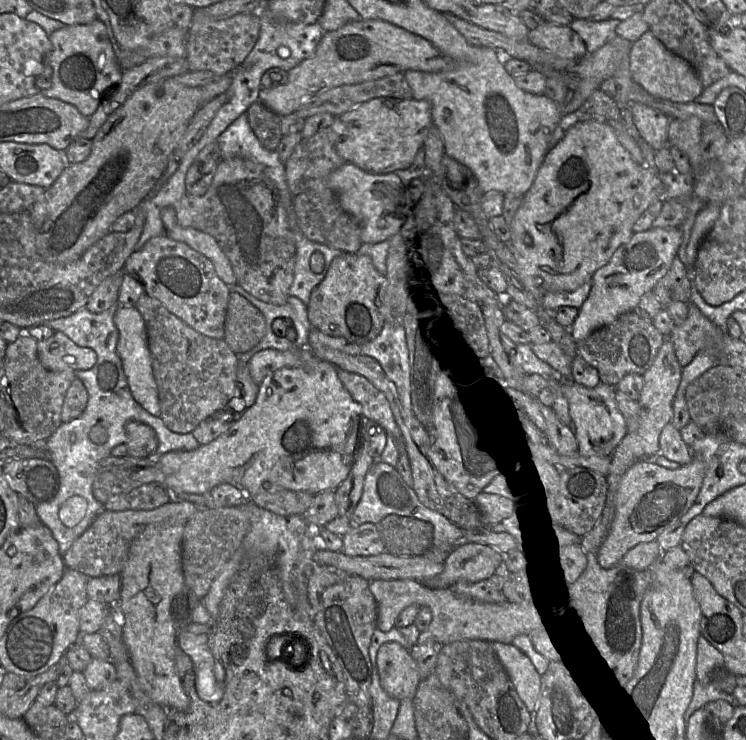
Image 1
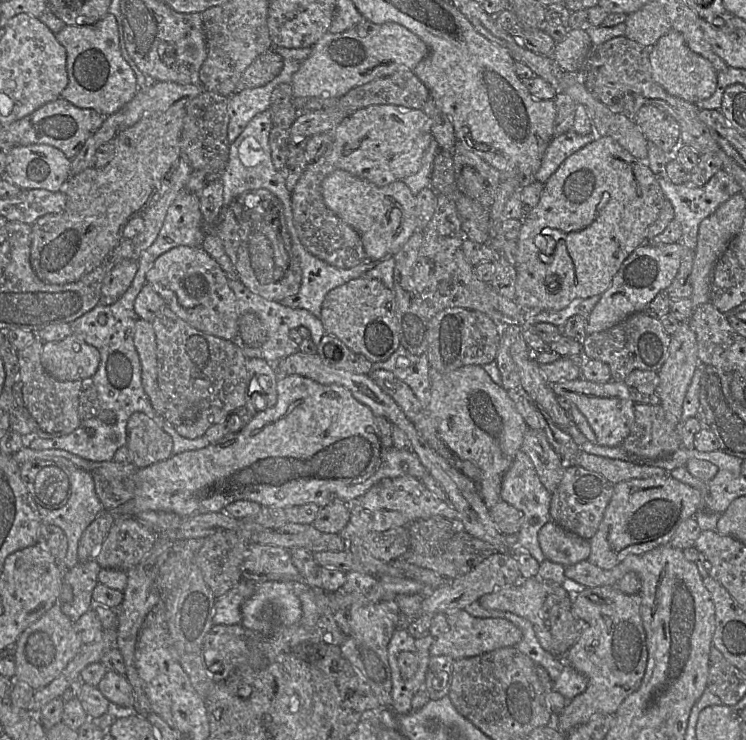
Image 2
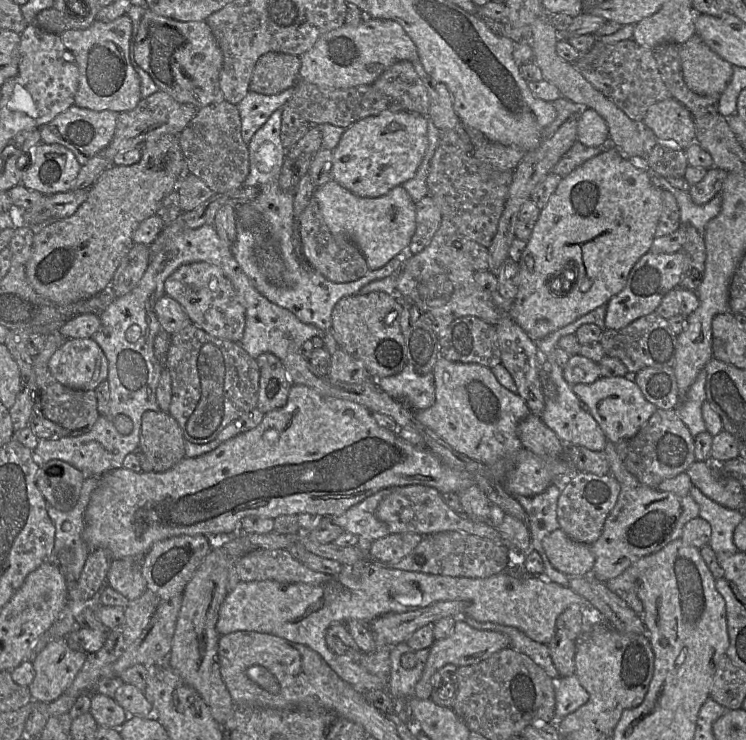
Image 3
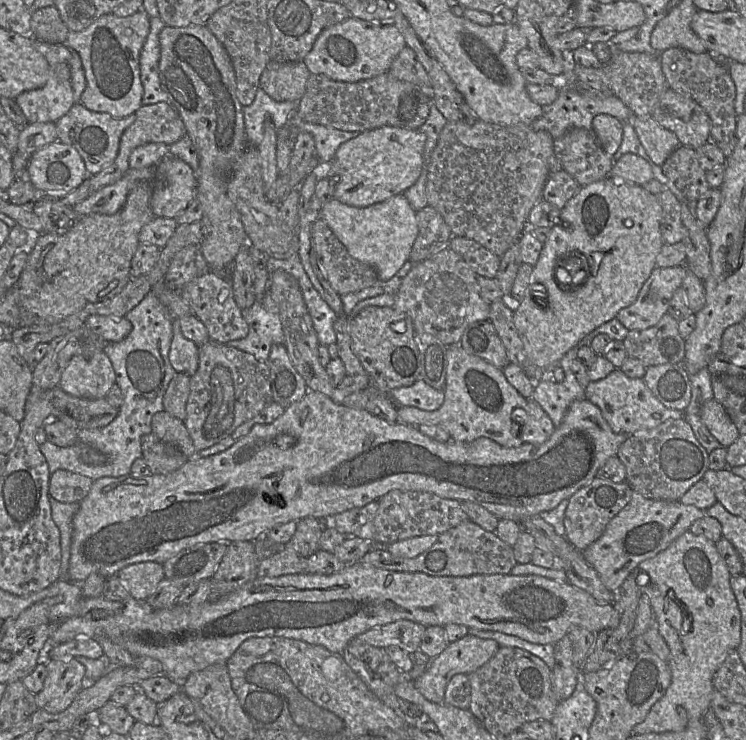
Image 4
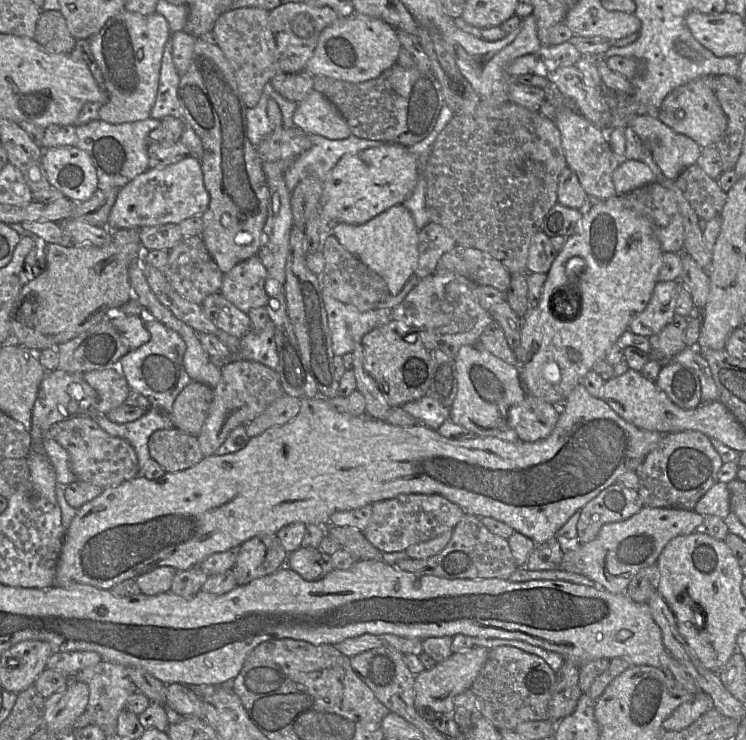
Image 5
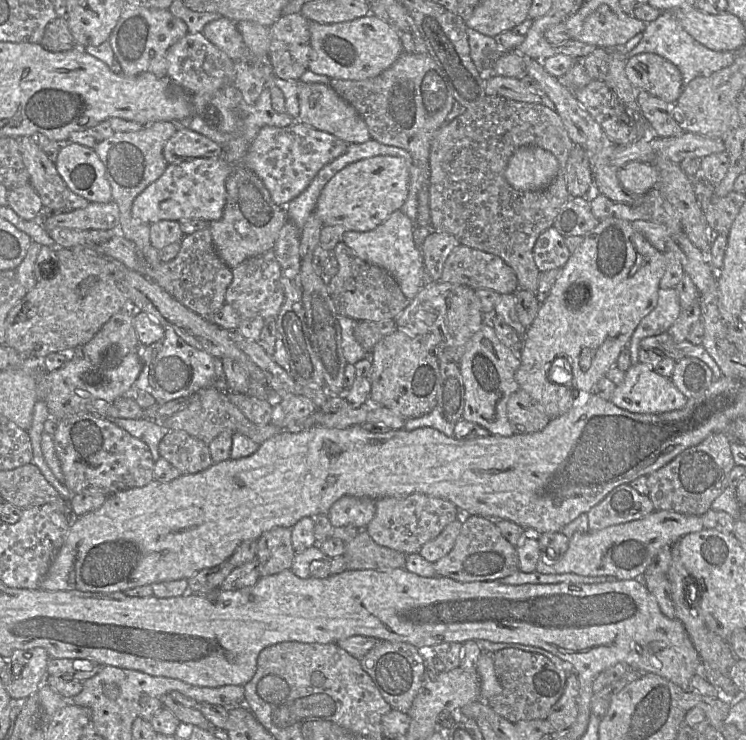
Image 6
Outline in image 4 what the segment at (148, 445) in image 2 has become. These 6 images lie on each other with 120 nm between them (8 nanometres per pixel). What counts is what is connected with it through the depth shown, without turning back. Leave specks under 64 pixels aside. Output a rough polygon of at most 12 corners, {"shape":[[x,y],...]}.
{"shape":[[165,411],[152,433],[188,459],[197,455],[184,422]]}

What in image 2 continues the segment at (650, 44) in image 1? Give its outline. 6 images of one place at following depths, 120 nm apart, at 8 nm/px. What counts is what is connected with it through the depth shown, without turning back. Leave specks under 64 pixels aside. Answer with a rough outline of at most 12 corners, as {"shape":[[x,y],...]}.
{"shape":[[671,30],[650,48],[653,79],[698,104],[718,72]]}

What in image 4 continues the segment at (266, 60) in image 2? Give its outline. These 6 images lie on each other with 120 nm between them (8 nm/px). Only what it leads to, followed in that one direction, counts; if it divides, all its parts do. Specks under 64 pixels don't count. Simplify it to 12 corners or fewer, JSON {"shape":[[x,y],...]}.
{"shape":[[271,60],[259,88],[298,102],[311,73],[303,61]]}

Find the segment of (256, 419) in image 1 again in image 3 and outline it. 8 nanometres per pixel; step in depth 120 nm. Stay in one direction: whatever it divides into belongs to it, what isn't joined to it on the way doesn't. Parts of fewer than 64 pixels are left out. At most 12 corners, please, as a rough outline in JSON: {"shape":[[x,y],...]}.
{"shape":[[293,384],[258,426],[161,473],[98,477],[113,560],[247,516],[339,516],[475,484],[350,400]]}

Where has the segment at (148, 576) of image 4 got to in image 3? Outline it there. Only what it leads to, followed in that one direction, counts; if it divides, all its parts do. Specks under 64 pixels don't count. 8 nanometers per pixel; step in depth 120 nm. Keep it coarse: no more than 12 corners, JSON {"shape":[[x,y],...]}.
{"shape":[[138,559],[113,560],[107,585],[129,601],[147,591]]}

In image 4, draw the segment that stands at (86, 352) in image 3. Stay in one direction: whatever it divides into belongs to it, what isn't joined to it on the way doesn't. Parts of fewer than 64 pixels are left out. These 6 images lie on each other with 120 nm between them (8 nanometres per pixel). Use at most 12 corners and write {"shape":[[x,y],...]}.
{"shape":[[102,351],[72,357],[59,386],[75,397],[106,397],[115,381]]}

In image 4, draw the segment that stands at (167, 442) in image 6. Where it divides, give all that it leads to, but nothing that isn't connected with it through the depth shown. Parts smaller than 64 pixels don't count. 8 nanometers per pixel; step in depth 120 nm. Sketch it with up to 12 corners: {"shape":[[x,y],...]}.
{"shape":[[152,432],[141,439],[152,474],[168,474],[188,458]]}

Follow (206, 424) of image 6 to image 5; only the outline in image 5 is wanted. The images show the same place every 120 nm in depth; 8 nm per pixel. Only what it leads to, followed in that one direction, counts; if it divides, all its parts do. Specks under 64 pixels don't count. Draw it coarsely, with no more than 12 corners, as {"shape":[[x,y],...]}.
{"shape":[[190,382],[176,397],[173,428],[197,437],[213,389]]}

